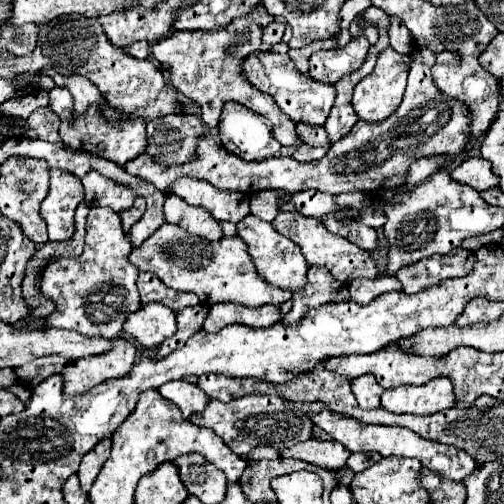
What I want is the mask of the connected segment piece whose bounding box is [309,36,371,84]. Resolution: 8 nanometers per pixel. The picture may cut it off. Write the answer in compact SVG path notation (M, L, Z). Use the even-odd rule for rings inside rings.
M353 36L349 44L345 44L343 48L319 50L311 54L309 58L311 78L325 84L335 84L341 76L351 74L363 64L369 46L371 44L365 36Z

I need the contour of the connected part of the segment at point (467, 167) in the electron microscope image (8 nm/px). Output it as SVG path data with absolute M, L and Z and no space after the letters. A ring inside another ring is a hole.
M479 156L463 160L451 172L451 178L455 178L455 182L463 182L463 184L475 188L477 192L495 188L499 184L499 176L493 174L491 162L487 162L485 158L479 158Z

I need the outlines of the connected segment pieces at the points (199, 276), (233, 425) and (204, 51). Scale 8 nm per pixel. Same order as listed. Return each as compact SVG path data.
M163 224L141 246L131 250L129 262L141 272L153 272L163 284L177 292L197 294L199 300L207 306L217 302L235 302L241 306L257 308L263 304L279 306L281 302L289 300L287 290L267 286L267 282L255 274L255 266L239 238L221 238L219 244L211 244L201 238L191 238L175 224Z
M243 396L233 402L219 402L219 400L209 400L207 408L199 414L193 414L189 420L197 426L211 428L239 458L245 462L249 460L249 452L263 444L269 442L275 448L291 448L299 442L305 442L309 438L315 438L315 424L309 418L309 414L317 414L329 410L325 402L289 402L279 396Z
M259 4L249 16L235 18L229 24L229 28L225 28L225 30L219 30L219 32L175 32L173 36L159 40L151 48L151 54L161 64L169 66L169 80L175 86L175 90L179 90L181 94L185 94L187 98L191 98L193 102L197 102L201 106L201 110L203 110L201 120L209 128L217 126L221 106L229 100L235 100L235 102L255 110L257 114L269 118L273 124L273 136L285 148L289 148L289 146L295 146L299 142L295 122L291 122L291 118L287 118L279 110L279 106L275 104L275 100L269 94L255 90L245 80L245 76L241 74L241 66L239 66L241 58L245 54L251 54L261 46L261 34L269 22L273 22L273 18Z

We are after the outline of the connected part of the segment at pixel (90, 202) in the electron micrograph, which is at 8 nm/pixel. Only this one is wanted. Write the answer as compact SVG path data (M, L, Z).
M95 170L87 172L81 182L85 188L87 206L107 206L119 214L119 212L127 210L135 200L135 194L127 186L123 188L121 184L111 182L109 178L101 176Z

